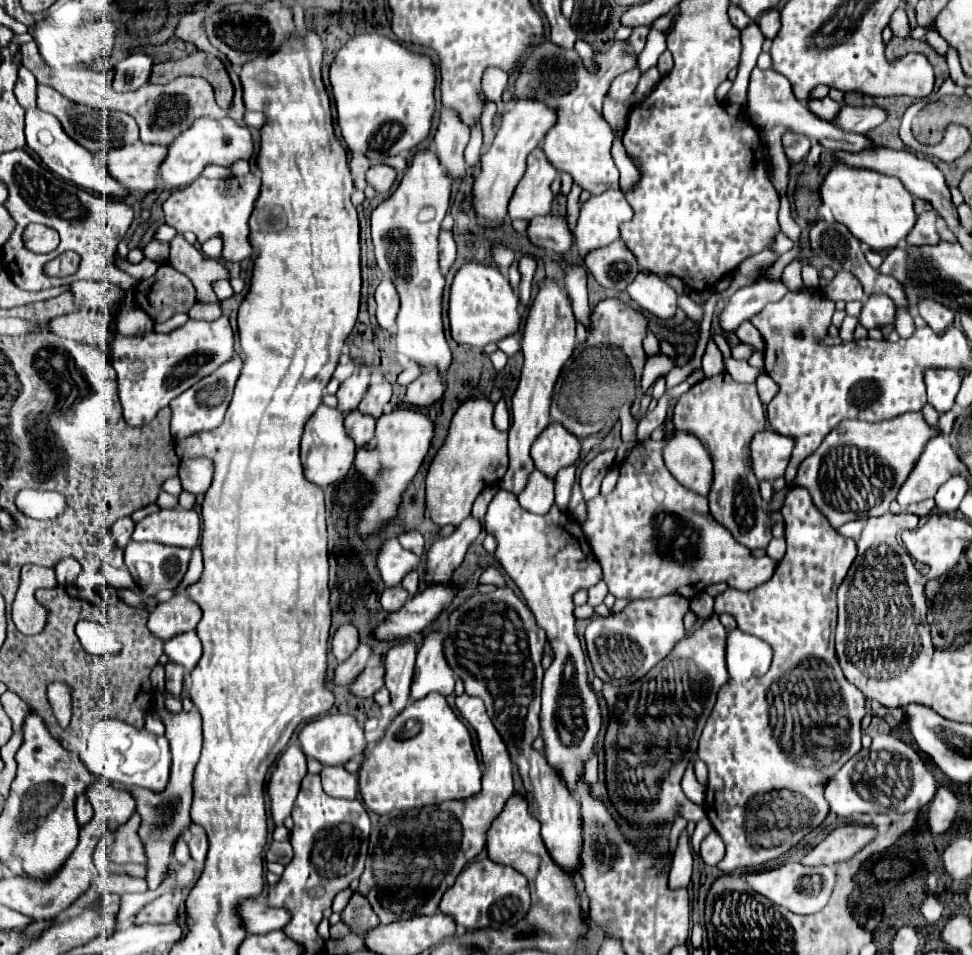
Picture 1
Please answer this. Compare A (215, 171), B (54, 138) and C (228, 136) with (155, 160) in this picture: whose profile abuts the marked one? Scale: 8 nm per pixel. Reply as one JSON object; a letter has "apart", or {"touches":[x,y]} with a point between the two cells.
{"A":"apart","B":{"touches":[114,176]},"C":{"touches":[161,164]}}

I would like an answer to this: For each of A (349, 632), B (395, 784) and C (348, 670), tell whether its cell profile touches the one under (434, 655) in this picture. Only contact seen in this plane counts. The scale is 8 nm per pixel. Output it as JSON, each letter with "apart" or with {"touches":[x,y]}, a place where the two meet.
{"A":"apart","B":{"touches":[428,694]},"C":"apart"}

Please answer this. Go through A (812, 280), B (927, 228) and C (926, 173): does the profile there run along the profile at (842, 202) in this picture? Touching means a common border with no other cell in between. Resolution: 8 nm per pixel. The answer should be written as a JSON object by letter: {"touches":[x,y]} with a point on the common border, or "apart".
{"A":"apart","B":{"touches":[911,230]},"C":{"touches":[882,174]}}

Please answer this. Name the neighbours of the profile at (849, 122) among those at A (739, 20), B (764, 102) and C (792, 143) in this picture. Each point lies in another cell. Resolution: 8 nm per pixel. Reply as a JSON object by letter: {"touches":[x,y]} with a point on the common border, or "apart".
{"A":"apart","B":{"touches":[844,129]},"C":"apart"}

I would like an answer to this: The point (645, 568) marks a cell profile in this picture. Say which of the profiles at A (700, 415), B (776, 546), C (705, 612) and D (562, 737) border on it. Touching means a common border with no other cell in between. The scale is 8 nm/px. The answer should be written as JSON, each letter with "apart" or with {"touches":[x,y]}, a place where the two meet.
{"A":{"touches":[726,527]},"B":{"touches":[771,558]},"C":{"touches":[696,594]},"D":{"touches":[592,552]}}

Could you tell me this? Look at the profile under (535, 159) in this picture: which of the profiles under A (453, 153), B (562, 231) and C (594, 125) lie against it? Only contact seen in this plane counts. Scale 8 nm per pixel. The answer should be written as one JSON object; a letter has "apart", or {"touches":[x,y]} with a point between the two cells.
{"A":"apart","B":{"touches":[539,215]},"C":{"touches":[548,159]}}

